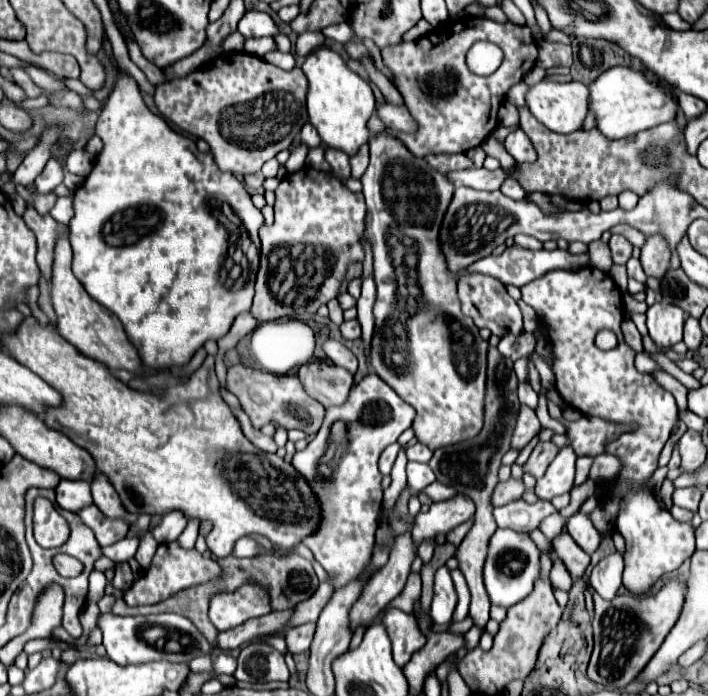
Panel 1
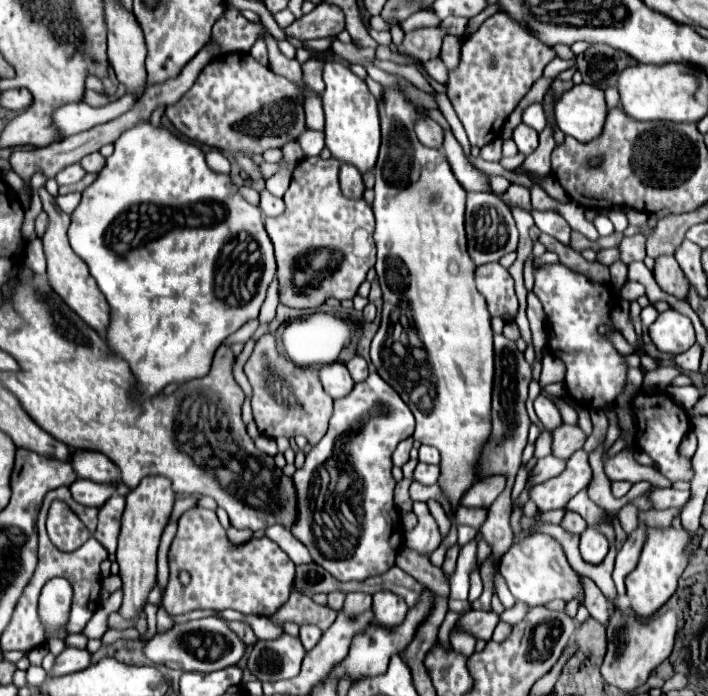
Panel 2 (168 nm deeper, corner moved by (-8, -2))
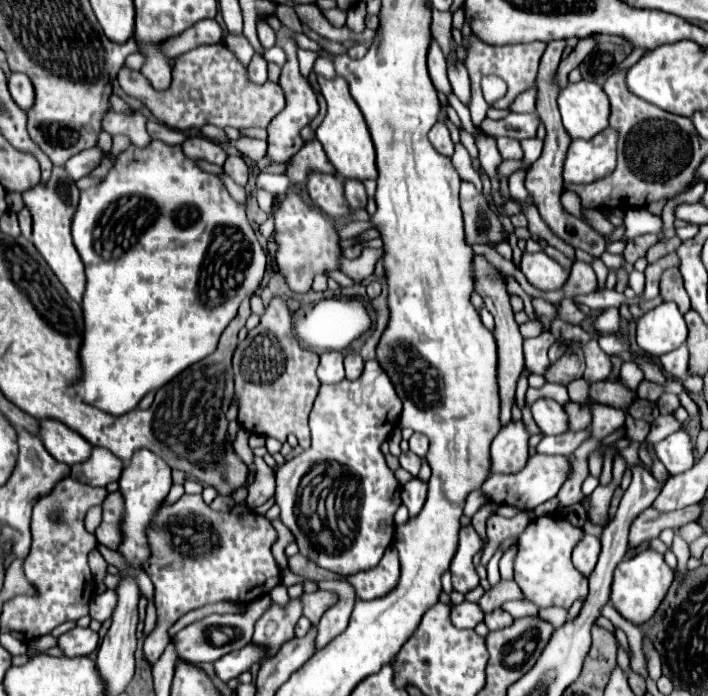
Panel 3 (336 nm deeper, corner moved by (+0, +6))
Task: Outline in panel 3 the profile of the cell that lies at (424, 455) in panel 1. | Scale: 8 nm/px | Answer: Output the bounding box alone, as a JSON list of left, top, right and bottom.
[410,432,428,458]

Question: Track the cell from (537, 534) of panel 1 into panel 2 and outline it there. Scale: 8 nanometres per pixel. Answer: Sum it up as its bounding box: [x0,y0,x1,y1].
[581,576,609,626]

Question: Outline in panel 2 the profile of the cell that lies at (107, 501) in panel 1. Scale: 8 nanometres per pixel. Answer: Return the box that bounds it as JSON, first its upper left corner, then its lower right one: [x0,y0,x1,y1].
[72,452,120,484]

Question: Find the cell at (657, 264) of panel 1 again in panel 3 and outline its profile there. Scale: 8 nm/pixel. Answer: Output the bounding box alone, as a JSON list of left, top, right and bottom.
[660,268,690,314]

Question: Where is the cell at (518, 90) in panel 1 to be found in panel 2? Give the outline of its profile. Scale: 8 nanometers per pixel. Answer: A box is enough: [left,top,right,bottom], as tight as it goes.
[522,102,547,133]

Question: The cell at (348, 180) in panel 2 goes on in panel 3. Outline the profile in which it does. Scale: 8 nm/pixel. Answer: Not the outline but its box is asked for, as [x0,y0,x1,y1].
[344,180,366,210]

